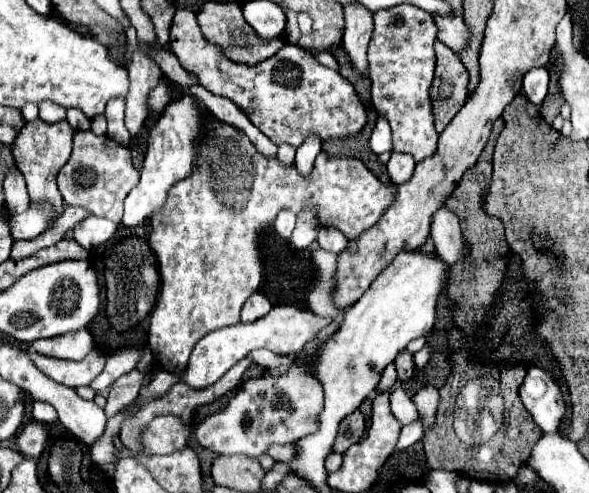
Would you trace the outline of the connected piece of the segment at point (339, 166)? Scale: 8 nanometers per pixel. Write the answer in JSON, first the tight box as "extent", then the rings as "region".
{"extent":[148,108,396,376],"region":[[[206,108],[204,116],[204,136],[200,138],[200,144],[196,148],[194,172],[186,180],[180,180],[178,184],[174,184],[174,188],[170,188],[162,212],[158,212],[158,216],[152,216],[150,220],[148,236],[150,248],[154,250],[154,254],[158,254],[158,274],[162,280],[160,296],[150,316],[148,342],[154,360],[166,372],[176,376],[182,376],[182,372],[186,370],[190,352],[200,338],[204,338],[212,330],[240,322],[240,310],[244,302],[258,290],[262,282],[264,266],[260,236],[272,228],[280,210],[290,210],[298,214],[306,208],[314,208],[322,226],[338,228],[348,236],[348,240],[354,240],[378,222],[378,218],[396,196],[396,186],[384,186],[358,158],[320,152],[314,162],[312,174],[308,178],[302,178],[296,166],[284,166],[280,160],[276,160],[276,156],[260,154],[242,130],[216,120]]]}

